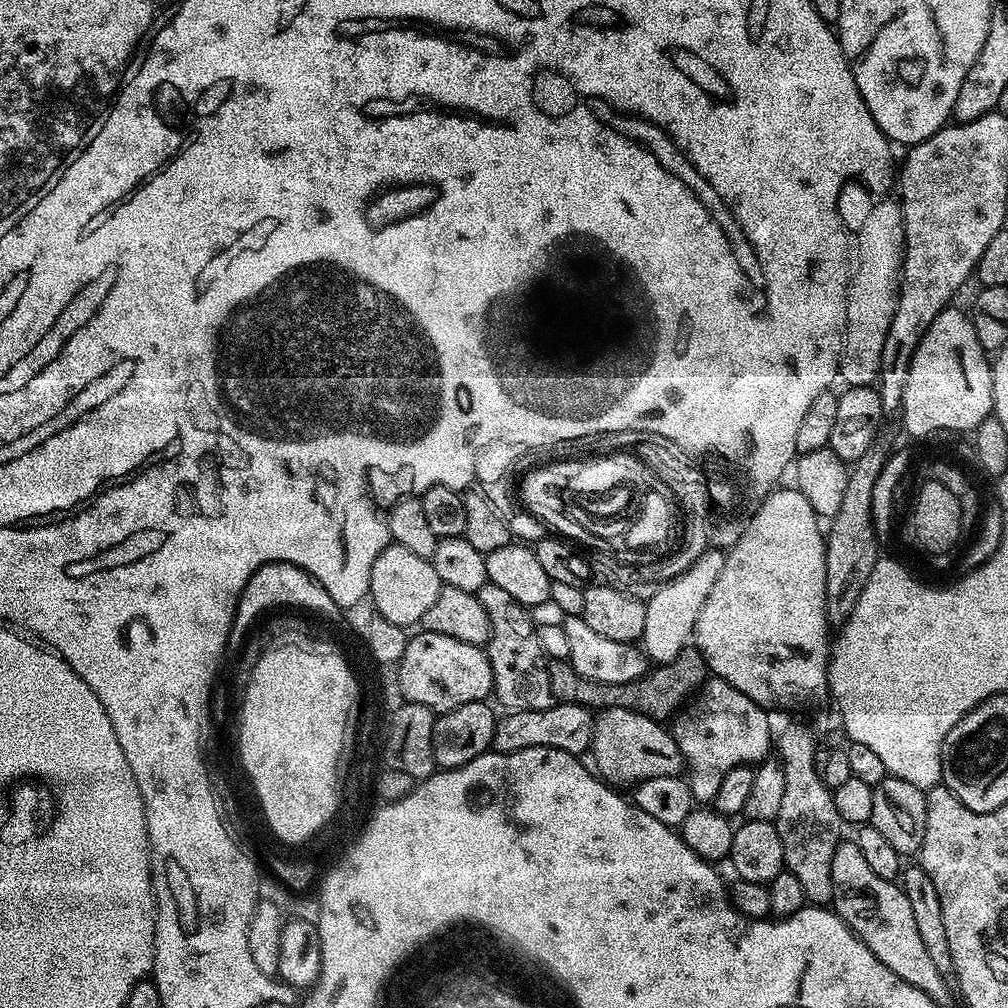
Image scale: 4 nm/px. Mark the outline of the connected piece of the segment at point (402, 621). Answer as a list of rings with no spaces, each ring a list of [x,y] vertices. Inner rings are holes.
[[[392,542],[382,550],[382,554],[378,554],[374,562],[368,591],[377,613],[382,618],[388,619],[392,624],[416,626],[419,625],[422,614],[430,610],[434,598],[438,598],[441,587],[431,560],[418,558],[418,554],[406,550],[406,546]]]

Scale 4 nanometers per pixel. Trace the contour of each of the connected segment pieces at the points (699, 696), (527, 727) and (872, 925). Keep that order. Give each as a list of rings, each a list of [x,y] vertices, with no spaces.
[[[719,678],[705,679],[695,695],[675,713],[670,731],[684,756],[693,801],[711,802],[730,770],[759,765],[769,755],[774,744],[774,728],[772,732],[768,716],[769,713],[746,698],[742,690]]]
[[[553,703],[546,710],[508,710],[494,726],[491,751],[517,752],[534,746],[550,746],[583,757],[592,747],[593,713],[577,704]]]
[[[852,838],[836,845],[830,874],[834,882],[831,907],[844,925],[874,953],[878,962],[890,966],[898,978],[925,992],[938,1006],[944,1006],[948,1000],[946,978],[938,966],[934,966],[926,946],[922,946],[914,913],[910,911],[910,898],[906,898],[903,887],[886,878],[878,878]]]

